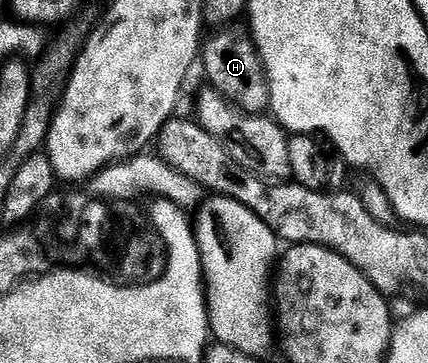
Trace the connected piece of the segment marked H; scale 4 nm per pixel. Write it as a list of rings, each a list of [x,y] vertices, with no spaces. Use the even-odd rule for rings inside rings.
[[[241,25],[223,27],[212,34],[210,39],[208,36],[204,40],[199,55],[200,66],[205,66],[205,75],[209,78],[208,86],[248,115],[266,114],[270,110],[269,78],[265,75],[265,66],[252,34]]]

